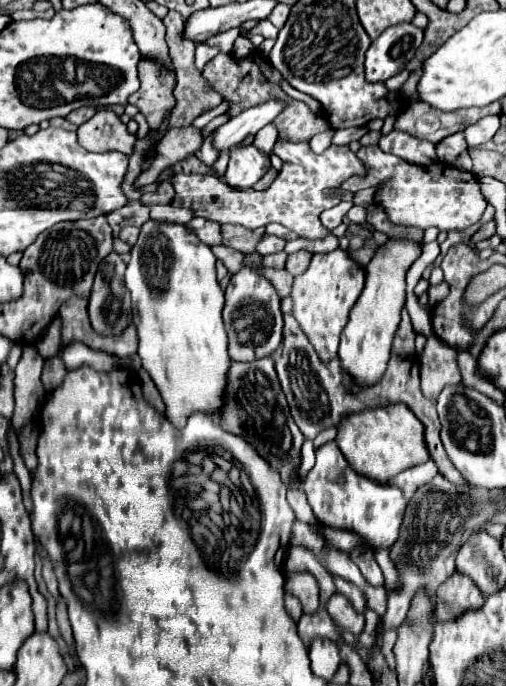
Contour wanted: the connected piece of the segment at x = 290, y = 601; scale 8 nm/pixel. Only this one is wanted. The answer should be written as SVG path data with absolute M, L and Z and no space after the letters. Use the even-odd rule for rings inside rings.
M285 594L285 608L287 608L289 616L291 616L295 622L297 622L297 620L301 618L301 614L303 614L301 602L299 602L295 596L291 596L291 594Z

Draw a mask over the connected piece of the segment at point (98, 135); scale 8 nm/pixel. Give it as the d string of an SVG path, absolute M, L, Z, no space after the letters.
M109 108L99 110L91 120L81 124L77 136L79 136L79 144L85 150L91 152L119 150L127 156L133 154L135 140L137 140L133 134L127 132L127 126Z

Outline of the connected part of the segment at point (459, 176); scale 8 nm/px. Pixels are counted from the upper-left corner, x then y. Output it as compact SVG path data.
M363 146L357 156L367 168L365 178L351 178L341 188L349 192L359 192L369 186L381 186L377 190L375 202L385 208L391 222L405 224L405 226L419 226L429 228L435 226L443 232L451 230L465 230L471 224L479 222L487 202L481 194L479 182L471 172L457 170L445 162L435 162L431 166L417 166L409 164L407 160L385 154L379 146Z

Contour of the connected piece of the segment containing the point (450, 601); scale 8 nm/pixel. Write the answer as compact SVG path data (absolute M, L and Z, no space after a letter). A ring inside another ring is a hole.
M455 572L435 592L435 616L439 622L447 622L471 608L481 606L481 602L483 594L477 584L469 576Z

